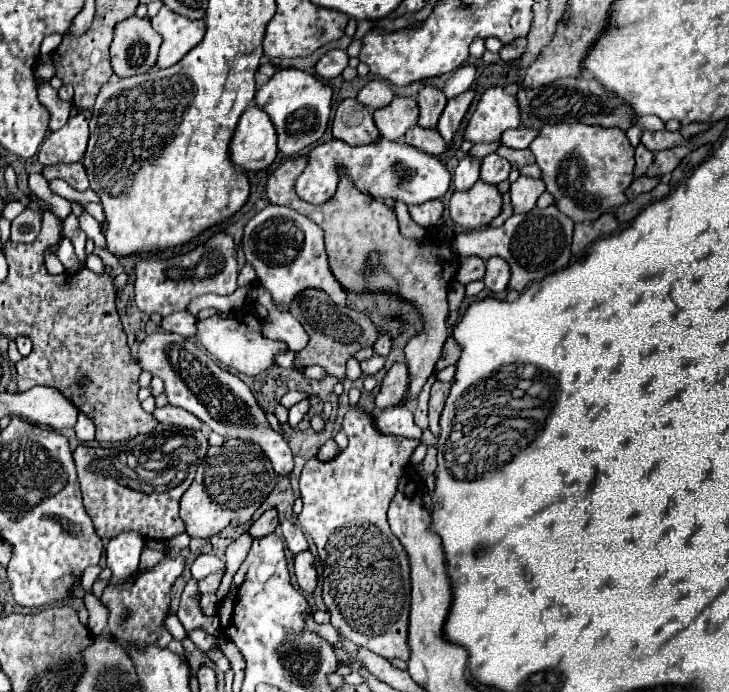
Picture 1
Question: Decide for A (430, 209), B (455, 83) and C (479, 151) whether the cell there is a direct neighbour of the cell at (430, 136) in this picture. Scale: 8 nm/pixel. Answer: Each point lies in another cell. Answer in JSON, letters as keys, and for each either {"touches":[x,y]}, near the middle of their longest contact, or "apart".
{"A":"apart","B":"apart","C":"apart"}

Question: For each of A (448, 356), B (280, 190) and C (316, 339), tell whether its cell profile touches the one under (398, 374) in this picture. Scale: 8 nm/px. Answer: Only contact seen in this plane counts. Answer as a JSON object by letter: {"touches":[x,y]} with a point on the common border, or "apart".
{"A":"apart","B":{"touches":[408,381]},"C":"apart"}

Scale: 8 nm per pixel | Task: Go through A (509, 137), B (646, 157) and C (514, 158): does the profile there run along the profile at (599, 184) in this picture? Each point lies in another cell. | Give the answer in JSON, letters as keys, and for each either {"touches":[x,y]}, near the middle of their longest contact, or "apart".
{"A":{"touches":[533,139]},"B":{"touches":[634,163]},"C":{"touches":[532,154]}}

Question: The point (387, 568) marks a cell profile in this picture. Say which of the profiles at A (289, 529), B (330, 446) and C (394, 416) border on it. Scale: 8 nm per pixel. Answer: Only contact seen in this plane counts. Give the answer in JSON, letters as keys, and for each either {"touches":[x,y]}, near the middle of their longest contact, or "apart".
{"A":{"touches":[304,532]},"B":{"touches":[328,459]},"C":{"touches":[391,434]}}

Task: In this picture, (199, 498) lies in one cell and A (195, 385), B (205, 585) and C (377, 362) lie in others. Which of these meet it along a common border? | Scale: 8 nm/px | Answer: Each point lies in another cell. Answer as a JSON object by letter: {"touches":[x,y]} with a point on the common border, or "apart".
{"A":{"touches":[259,447]},"B":"apart","C":"apart"}

